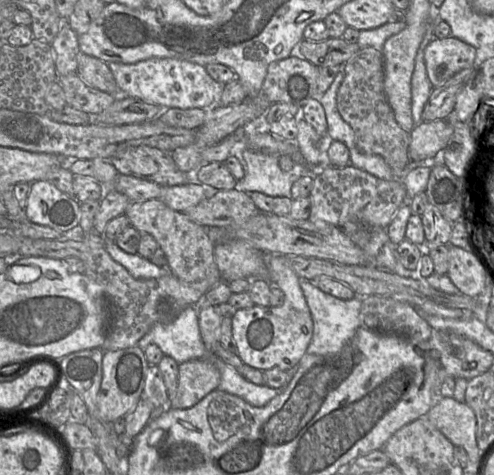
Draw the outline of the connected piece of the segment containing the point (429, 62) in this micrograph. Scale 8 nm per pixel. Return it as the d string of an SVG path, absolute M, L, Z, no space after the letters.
M454 37L430 41L424 51L425 65L429 80L439 87L465 68L474 67L476 48Z

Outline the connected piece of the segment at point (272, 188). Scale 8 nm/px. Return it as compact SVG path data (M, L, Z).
M245 148L241 151L244 159L244 177L237 181L235 188L245 192L261 192L272 197L290 197L291 187L302 173L285 172L278 165L275 154Z

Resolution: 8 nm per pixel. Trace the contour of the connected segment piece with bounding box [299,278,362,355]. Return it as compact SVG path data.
M300 278L299 284L313 320L313 334L306 353L327 355L340 352L360 327L361 298L359 296L349 300L336 298L323 292L311 280L305 278Z

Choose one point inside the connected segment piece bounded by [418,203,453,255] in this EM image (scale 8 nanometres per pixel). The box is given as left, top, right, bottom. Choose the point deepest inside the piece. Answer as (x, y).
(437, 229)

